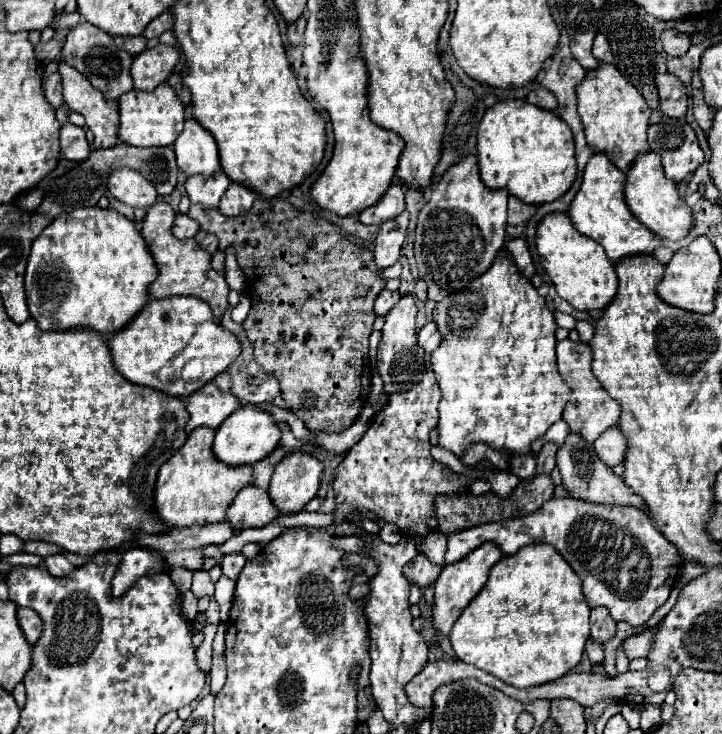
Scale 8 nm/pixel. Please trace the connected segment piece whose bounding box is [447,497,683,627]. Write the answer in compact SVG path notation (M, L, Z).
M569 497L551 499L535 513L519 519L449 533L447 563L459 561L485 541L497 543L505 555L513 555L525 545L553 545L573 571L581 573L583 595L589 607L603 605L615 621L627 621L633 627L647 623L653 611L667 601L683 563L677 547L655 529L647 513L623 505L587 505L587 501L569 501Z

